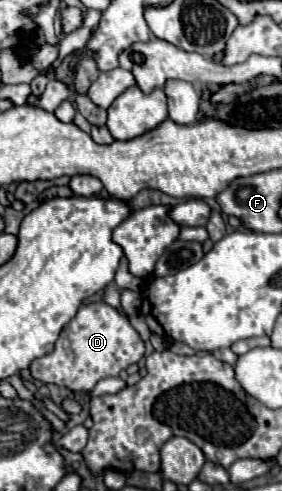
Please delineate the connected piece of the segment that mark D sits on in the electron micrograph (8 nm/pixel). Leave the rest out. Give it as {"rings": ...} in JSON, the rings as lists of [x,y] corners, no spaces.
{"rings":[[[88,303],[82,305],[76,317],[62,329],[54,351],[32,361],[30,373],[44,385],[54,383],[70,391],[88,393],[100,379],[118,377],[122,369],[134,361],[140,361],[142,355],[144,343],[124,315],[108,303]]]}

